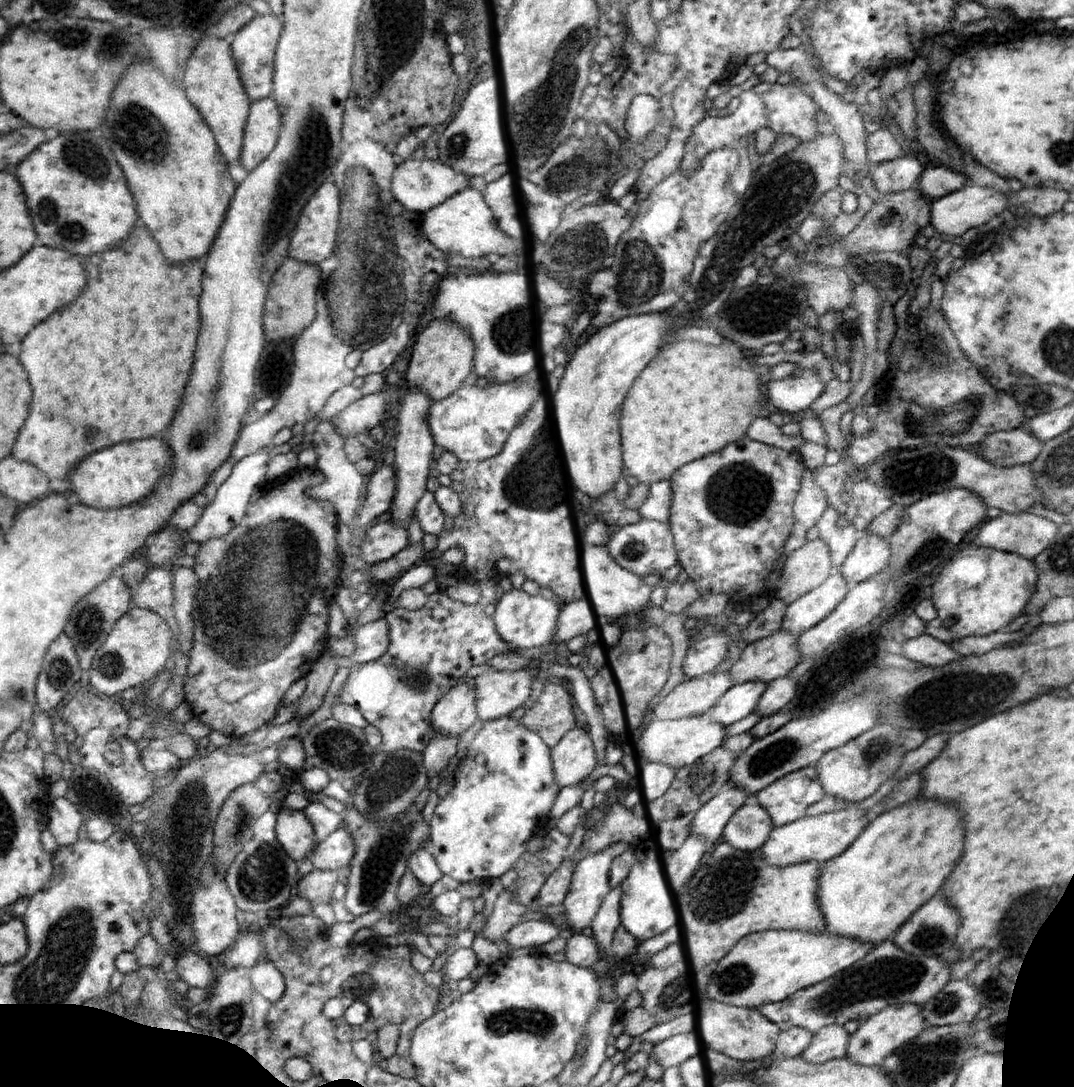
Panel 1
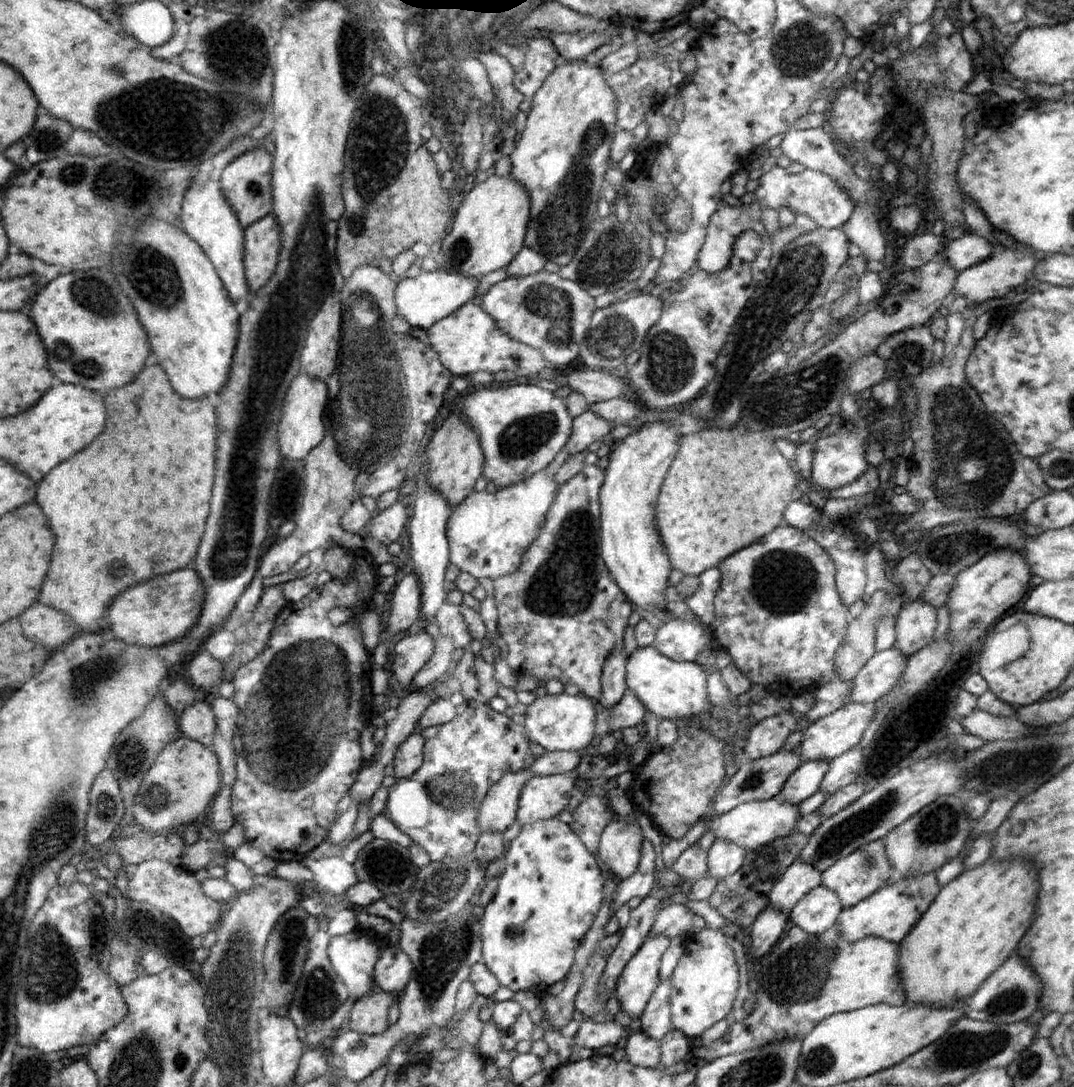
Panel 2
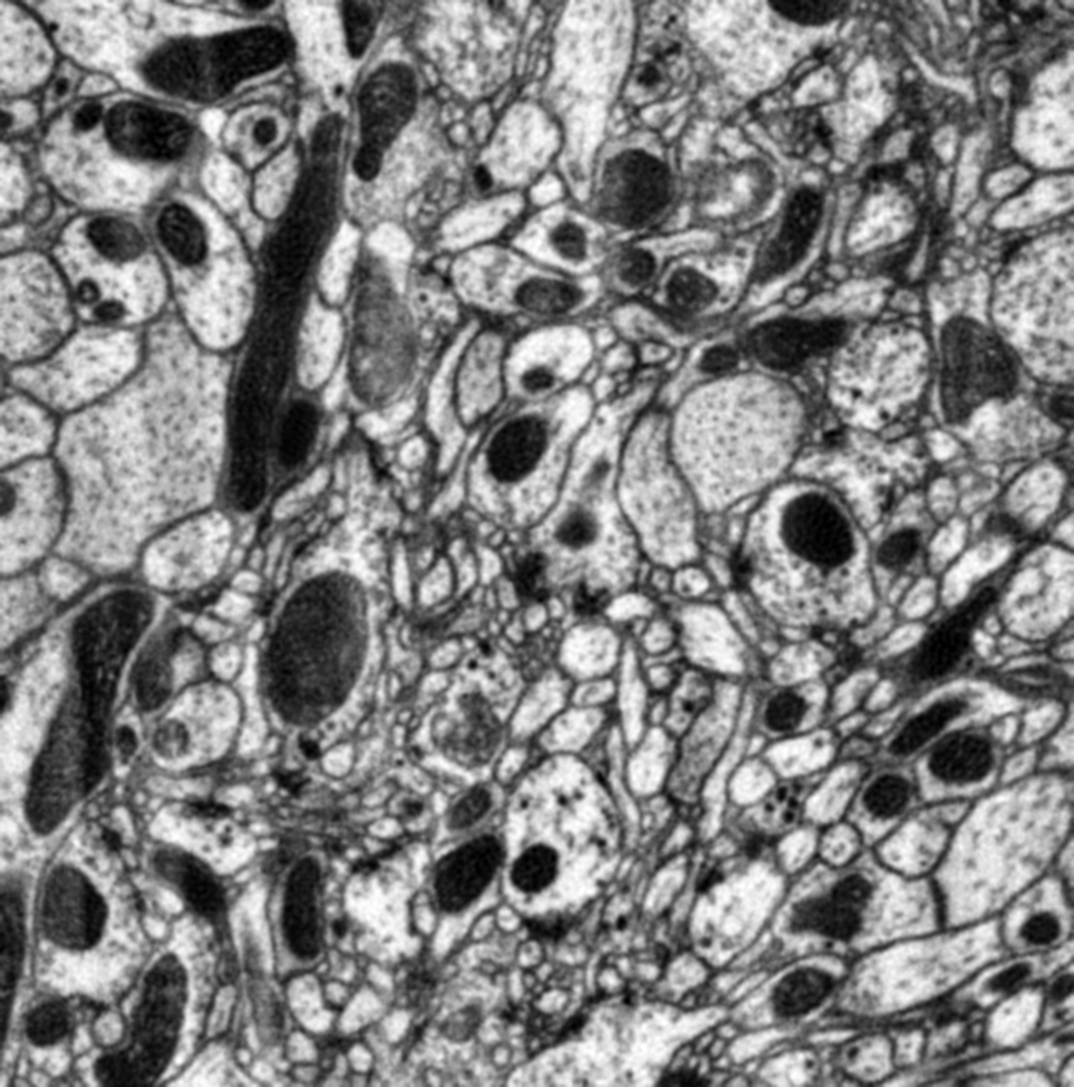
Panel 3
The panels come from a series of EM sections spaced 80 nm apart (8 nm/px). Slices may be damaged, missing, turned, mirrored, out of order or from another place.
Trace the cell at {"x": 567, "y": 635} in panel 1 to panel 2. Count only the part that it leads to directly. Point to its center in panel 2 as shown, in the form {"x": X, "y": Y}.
{"x": 629, "y": 713}

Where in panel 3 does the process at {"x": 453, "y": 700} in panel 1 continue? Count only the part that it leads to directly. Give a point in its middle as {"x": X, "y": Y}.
{"x": 551, "y": 694}

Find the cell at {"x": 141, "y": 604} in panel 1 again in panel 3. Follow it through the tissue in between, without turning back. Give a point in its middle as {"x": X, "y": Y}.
{"x": 225, "y": 661}

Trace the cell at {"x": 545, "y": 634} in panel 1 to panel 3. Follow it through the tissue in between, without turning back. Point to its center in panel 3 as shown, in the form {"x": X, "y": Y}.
{"x": 589, "y": 651}

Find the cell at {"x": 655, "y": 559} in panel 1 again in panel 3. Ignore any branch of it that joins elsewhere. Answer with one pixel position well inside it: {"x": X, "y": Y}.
{"x": 690, "y": 582}

